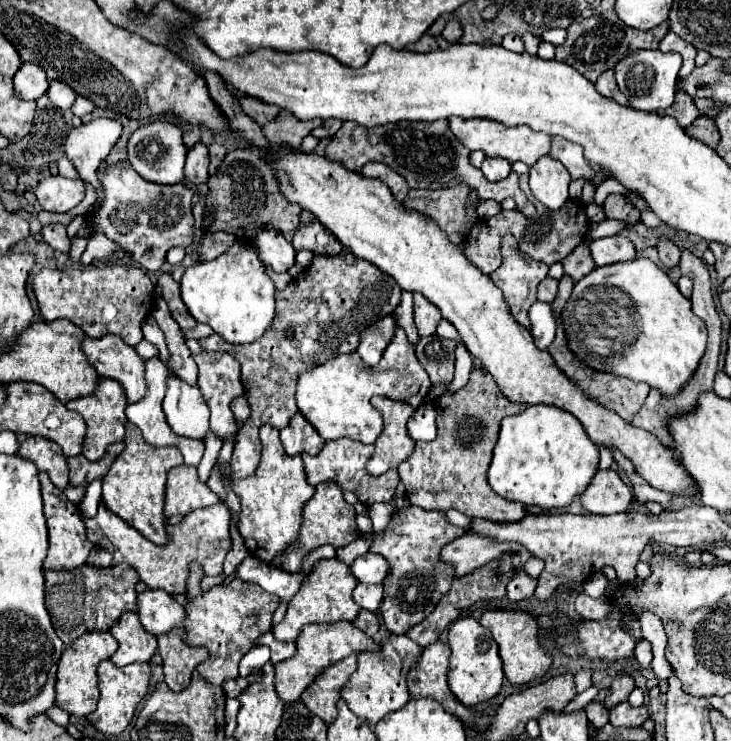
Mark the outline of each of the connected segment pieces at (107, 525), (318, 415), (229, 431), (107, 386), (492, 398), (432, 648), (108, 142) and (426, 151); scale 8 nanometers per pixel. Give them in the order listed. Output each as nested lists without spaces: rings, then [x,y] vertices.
[[[100,502],[96,516],[84,518],[84,524],[86,524],[86,538],[92,544],[106,548],[112,554],[114,566],[126,562],[138,572],[140,580],[148,588],[162,588],[170,594],[184,594],[188,580],[188,564],[192,560],[196,560],[204,568],[206,576],[222,574],[222,562],[232,544],[228,534],[228,520],[230,520],[230,510],[222,502],[210,508],[194,510],[186,514],[178,526],[166,524],[166,534],[170,536],[170,542],[164,546],[156,546],[154,542],[146,540],[138,530],[122,522],[122,518],[118,518],[114,512],[106,510],[104,502]]]
[[[396,326],[396,334],[392,338],[392,342],[388,344],[382,360],[378,366],[364,366],[360,356],[356,352],[352,354],[342,354],[342,356],[336,356],[332,360],[328,360],[326,364],[322,366],[316,366],[304,374],[298,376],[298,386],[296,386],[296,406],[298,406],[298,412],[314,426],[314,430],[328,442],[328,440],[338,440],[338,438],[352,438],[352,440],[358,440],[358,442],[364,442],[364,444],[374,444],[378,434],[382,432],[382,416],[374,410],[374,406],[370,404],[370,398],[380,394],[380,396],[386,396],[386,398],[392,398],[392,400],[402,400],[402,402],[420,402],[428,396],[428,390],[430,390],[430,378],[426,374],[426,370],[422,368],[422,364],[418,362],[418,358],[414,356],[414,344],[408,342],[406,338],[406,332]]]
[[[186,340],[186,346],[198,364],[198,388],[210,408],[210,430],[214,430],[220,438],[234,436],[238,432],[238,426],[230,410],[230,402],[244,394],[244,386],[240,382],[240,364],[226,352],[206,352],[198,340]]]
[[[98,378],[96,390],[90,396],[76,398],[76,400],[70,400],[66,404],[68,410],[74,410],[74,412],[82,414],[82,418],[86,422],[86,438],[84,438],[84,444],[82,444],[82,454],[88,460],[102,458],[108,444],[124,440],[124,424],[126,424],[124,410],[126,410],[126,404],[128,402],[126,402],[122,386],[114,380],[110,380],[110,378]]]
[[[474,368],[464,388],[454,394],[436,398],[436,426],[438,434],[432,442],[418,442],[410,458],[398,466],[400,480],[406,488],[406,498],[424,510],[460,510],[470,518],[484,518],[492,522],[518,522],[524,516],[520,502],[498,498],[486,482],[486,472],[492,460],[492,450],[498,440],[500,422],[506,416],[526,410],[522,404],[512,404],[502,398],[498,384],[484,370]]]
[[[436,640],[426,646],[418,658],[418,662],[408,672],[408,692],[412,698],[434,698],[438,700],[450,714],[458,716],[466,724],[474,724],[480,714],[474,714],[472,708],[460,704],[456,696],[450,692],[446,682],[450,646]]]
[[[96,118],[82,124],[80,128],[74,128],[64,142],[64,152],[68,160],[74,164],[80,180],[90,182],[96,190],[94,208],[102,202],[102,182],[96,176],[98,166],[106,160],[120,134],[122,124],[118,120]]]
[[[404,120],[396,124],[374,126],[374,128],[364,128],[354,122],[344,122],[342,128],[334,134],[330,144],[326,146],[326,158],[332,162],[340,162],[344,168],[354,172],[360,172],[366,162],[384,162],[400,176],[404,176],[410,188],[440,190],[456,184],[466,184],[470,190],[478,194],[480,200],[502,202],[504,198],[514,198],[522,214],[526,216],[536,214],[534,204],[526,198],[526,194],[518,186],[518,174],[512,172],[508,178],[500,182],[488,182],[482,170],[474,168],[468,162],[468,148],[452,134],[448,120],[436,120],[436,122]]]

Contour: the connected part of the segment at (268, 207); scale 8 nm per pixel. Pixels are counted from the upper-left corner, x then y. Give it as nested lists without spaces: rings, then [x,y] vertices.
[[[238,148],[228,152],[218,172],[210,176],[206,184],[206,206],[214,208],[216,212],[216,218],[208,228],[210,232],[228,232],[234,234],[240,242],[252,242],[260,230],[288,232],[300,226],[302,208],[284,198],[272,166],[258,150]]]

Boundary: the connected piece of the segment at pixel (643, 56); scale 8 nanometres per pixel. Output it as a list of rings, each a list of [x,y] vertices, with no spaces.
[[[636,50],[614,66],[616,84],[618,84],[620,92],[630,98],[632,108],[644,110],[644,112],[664,110],[664,108],[672,106],[672,102],[674,102],[680,66],[682,66],[680,54],[666,54],[660,50]]]

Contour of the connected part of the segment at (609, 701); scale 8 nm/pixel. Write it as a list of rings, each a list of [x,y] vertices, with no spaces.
[[[618,674],[610,686],[610,690],[606,692],[606,700],[604,700],[604,706],[606,708],[612,708],[620,702],[626,702],[628,700],[628,694],[634,690],[634,680],[628,676],[628,674]]]

